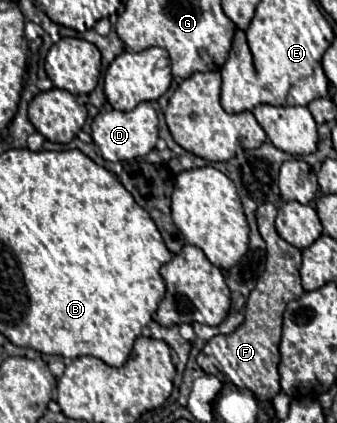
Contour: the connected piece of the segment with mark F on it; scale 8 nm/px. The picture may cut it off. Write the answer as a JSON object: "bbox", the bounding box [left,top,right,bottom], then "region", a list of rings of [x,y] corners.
{"bbox":[198,202,304,400],"region":[[[266,202],[256,210],[258,230],[268,246],[266,270],[258,278],[256,288],[252,290],[246,302],[246,320],[238,326],[236,332],[217,335],[212,338],[198,354],[198,364],[206,374],[220,378],[221,382],[231,382],[239,388],[247,388],[256,394],[258,400],[272,400],[280,394],[280,338],[282,338],[282,314],[290,300],[298,300],[304,294],[300,284],[300,264],[302,252],[292,244],[284,242],[276,228],[276,206]]]}

